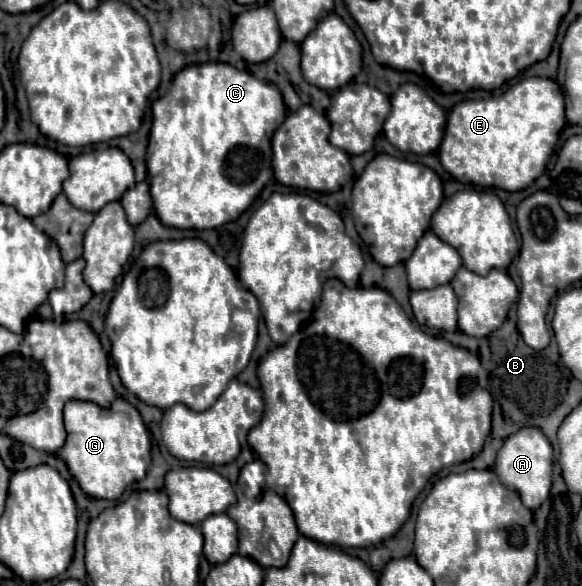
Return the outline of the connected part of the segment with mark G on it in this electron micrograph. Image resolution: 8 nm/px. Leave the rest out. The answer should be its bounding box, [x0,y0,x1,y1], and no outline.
[57,397,151,499]

